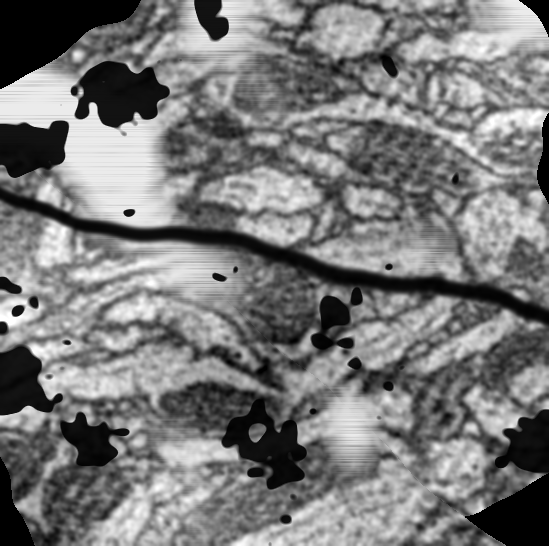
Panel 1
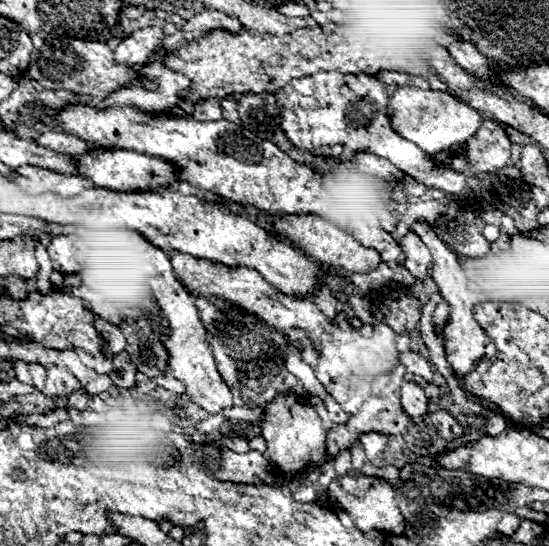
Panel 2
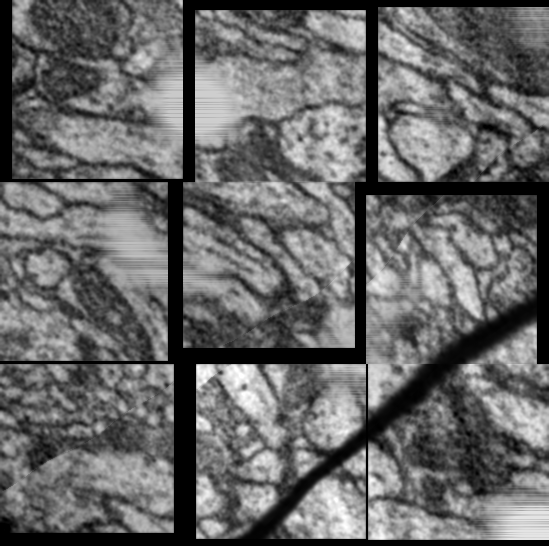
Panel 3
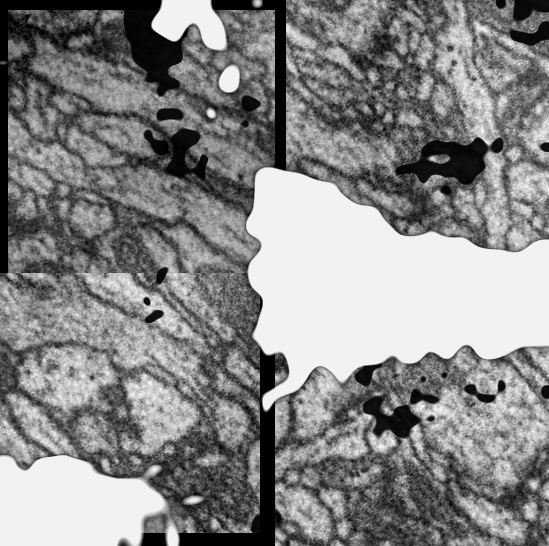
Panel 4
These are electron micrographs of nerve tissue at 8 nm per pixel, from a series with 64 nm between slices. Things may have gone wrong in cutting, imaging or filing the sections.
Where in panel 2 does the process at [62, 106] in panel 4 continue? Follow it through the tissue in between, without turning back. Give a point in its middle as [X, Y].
[58, 142]

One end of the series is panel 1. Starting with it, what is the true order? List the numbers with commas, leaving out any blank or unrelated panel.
1, 2, 3, 4

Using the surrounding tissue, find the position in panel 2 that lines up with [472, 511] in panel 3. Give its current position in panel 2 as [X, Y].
[466, 543]

